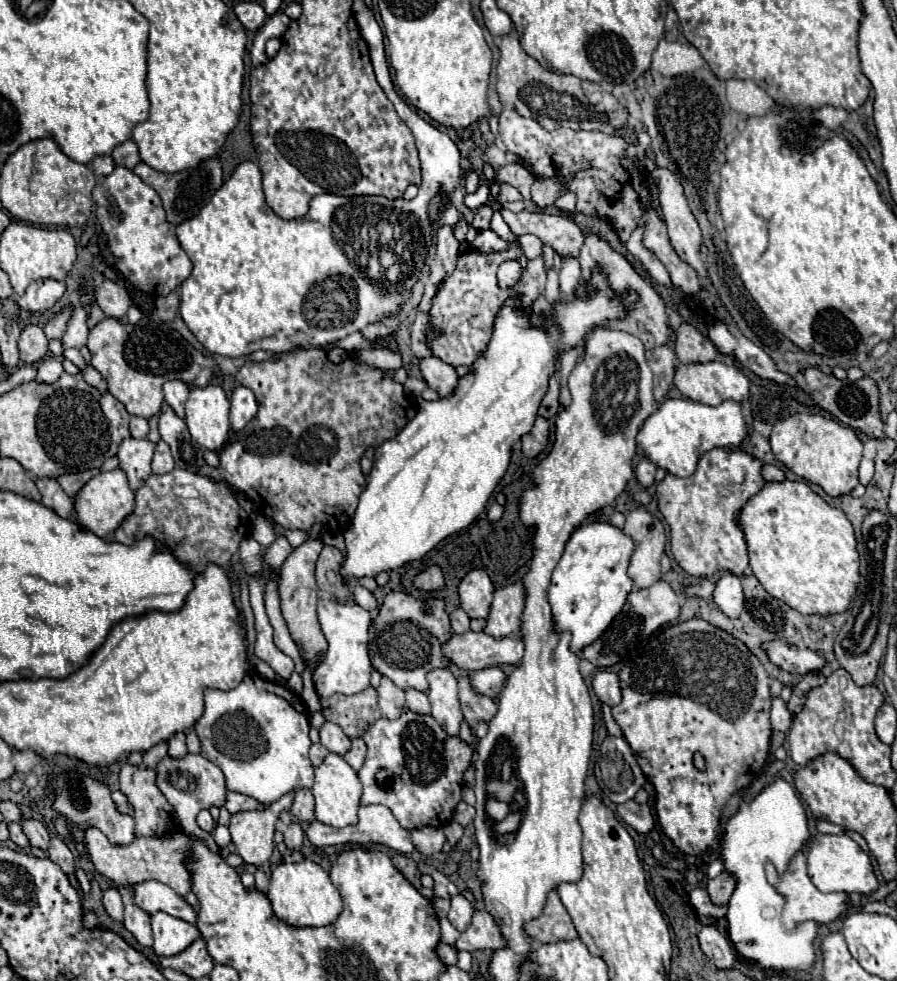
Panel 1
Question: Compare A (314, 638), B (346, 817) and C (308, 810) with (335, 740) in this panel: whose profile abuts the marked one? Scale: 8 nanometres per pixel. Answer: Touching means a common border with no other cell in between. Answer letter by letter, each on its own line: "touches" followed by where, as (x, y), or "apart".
A: apart
B: touches (336, 753)
C: apart

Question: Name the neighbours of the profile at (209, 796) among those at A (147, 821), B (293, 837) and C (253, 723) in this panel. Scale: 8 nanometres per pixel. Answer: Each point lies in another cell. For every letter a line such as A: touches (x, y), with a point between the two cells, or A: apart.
A: touches (166, 798)
B: apart
C: touches (218, 767)

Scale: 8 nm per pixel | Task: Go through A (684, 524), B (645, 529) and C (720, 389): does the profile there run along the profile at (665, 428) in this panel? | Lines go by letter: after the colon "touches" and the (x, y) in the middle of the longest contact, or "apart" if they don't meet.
A: touches (697, 463)
B: apart
C: touches (713, 405)

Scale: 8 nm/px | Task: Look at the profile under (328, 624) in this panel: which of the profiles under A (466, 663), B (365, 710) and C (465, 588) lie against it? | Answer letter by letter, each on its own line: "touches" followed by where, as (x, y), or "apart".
A: apart
B: touches (353, 694)
C: apart

